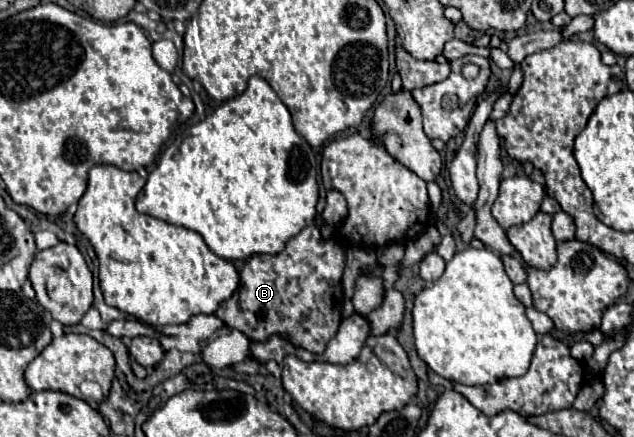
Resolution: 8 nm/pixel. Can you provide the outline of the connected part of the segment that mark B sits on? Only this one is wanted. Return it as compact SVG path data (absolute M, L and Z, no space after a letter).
M305 227L279 255L253 255L247 259L239 289L219 305L215 315L253 341L283 335L293 345L321 355L341 323L343 267L345 251L333 241L321 243L317 227Z

